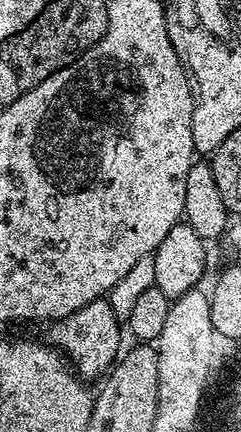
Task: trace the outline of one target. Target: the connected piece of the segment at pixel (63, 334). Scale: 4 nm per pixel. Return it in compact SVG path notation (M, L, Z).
M103 297L84 305L84 309L76 309L76 313L68 317L53 320L48 327L51 339L49 342L62 352L83 380L97 380L105 376L119 358L118 346L122 343L124 327L118 323L121 323L120 316L112 309L109 298Z

